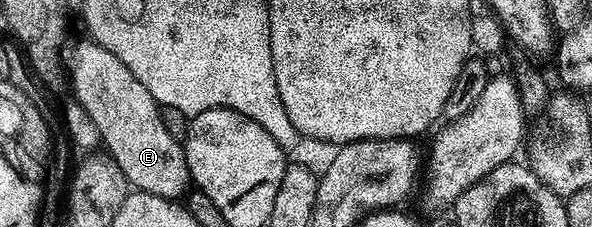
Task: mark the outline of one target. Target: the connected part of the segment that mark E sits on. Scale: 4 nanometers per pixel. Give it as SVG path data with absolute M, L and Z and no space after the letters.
M91 41L78 44L72 55L72 67L70 63L70 87L71 83L72 91L76 94L73 95L75 102L86 109L86 113L98 127L103 150L111 155L135 190L173 201L183 200L189 194L192 174L186 165L181 140L175 139L166 125L162 125L161 106L154 97L150 97L150 89L146 89L146 85L142 85L142 81L138 81L138 77L134 77L134 73L130 73L130 69L126 69L126 65L118 61L118 57L114 57L114 53Z

